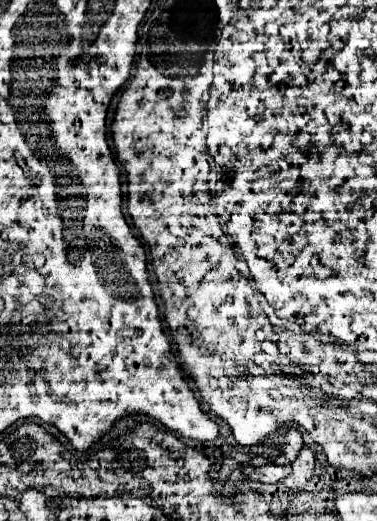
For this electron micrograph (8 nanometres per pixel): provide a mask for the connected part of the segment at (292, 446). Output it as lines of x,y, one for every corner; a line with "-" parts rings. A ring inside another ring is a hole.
288,428
286,434
284,434
284,442
280,446
282,454
276,456
276,458
272,458
272,462
276,462
276,464
290,464
290,462
294,462
296,454
300,452
302,446
304,446
302,434
298,430
294,430
294,428

